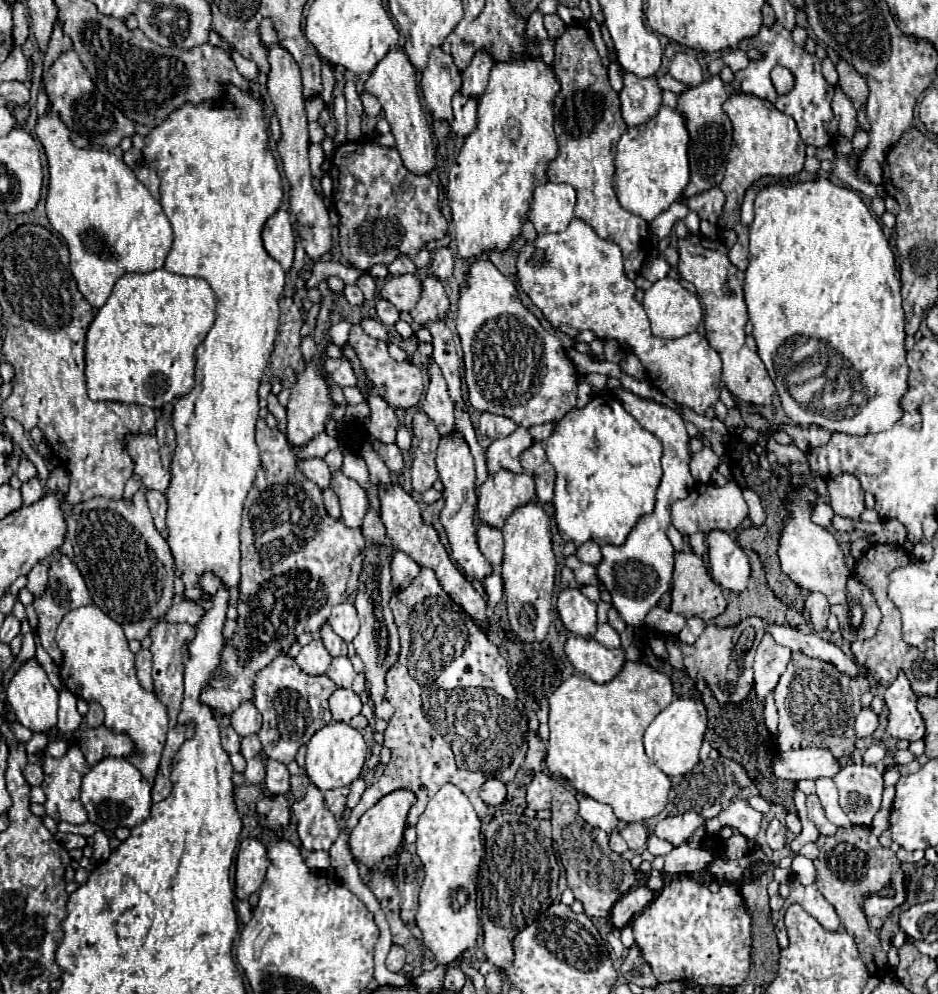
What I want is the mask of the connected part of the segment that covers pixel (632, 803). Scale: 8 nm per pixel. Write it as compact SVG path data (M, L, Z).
M627 661L623 671L609 683L595 683L587 677L573 675L563 681L549 695L549 747L547 747L547 769L553 777L569 781L569 785L595 801L613 807L615 815L625 823L639 823L659 815L669 799L671 779L655 767L655 763L645 755L643 733L649 723L673 701L673 685L667 675L655 671L645 663Z

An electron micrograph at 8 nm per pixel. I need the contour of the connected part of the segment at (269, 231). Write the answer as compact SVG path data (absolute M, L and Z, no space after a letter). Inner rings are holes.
M279 209L277 213L273 213L265 227L263 227L263 245L267 249L267 253L281 263L281 267L285 271L291 269L293 265L293 249L295 249L295 233L293 233L293 225L289 219L289 213Z

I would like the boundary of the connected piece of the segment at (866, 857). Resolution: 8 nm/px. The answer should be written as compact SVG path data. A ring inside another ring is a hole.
M847 827L847 829L837 829L837 833L833 837L825 837L821 835L817 839L817 847L819 847L819 857L815 859L815 869L817 869L817 887L823 893L823 897L835 907L843 927L847 929L847 933L851 933L855 937L855 943L859 947L861 959L869 971L869 975L877 975L883 977L885 969L887 969L887 943L883 943L875 933L869 931L865 913L863 913L863 901L875 893L879 893L883 887L893 885L895 877L901 875L903 879L903 871L901 871L901 863L897 859L897 855L883 847L877 837L869 831L869 827Z

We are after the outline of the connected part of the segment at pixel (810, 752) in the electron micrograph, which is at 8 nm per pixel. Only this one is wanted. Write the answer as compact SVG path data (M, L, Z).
M791 749L773 759L773 775L795 783L801 779L835 777L841 767L829 749Z

